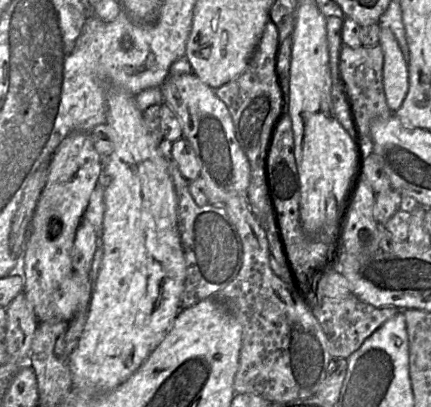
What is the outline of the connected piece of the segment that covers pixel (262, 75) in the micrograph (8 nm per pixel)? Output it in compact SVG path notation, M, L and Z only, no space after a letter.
M269 20L244 71L232 81L214 89L216 95L226 104L230 112L236 139L248 158L251 178L246 198L251 211L262 225L270 213L266 170L268 149L273 129L283 112L285 102L277 83L278 41L277 27Z

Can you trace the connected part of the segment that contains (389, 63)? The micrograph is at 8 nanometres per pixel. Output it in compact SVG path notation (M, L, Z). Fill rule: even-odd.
M380 27L379 45L384 55L385 97L390 110L395 113L402 105L409 89L408 63L390 29Z

